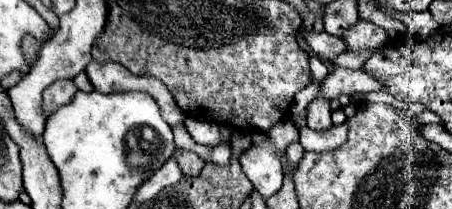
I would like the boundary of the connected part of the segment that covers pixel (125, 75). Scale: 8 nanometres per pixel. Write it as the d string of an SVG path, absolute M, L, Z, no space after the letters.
M91 60L87 64L85 72L87 72L91 84L95 86L95 90L99 90L103 94L129 92L129 90L147 92L159 104L161 114L163 114L163 118L165 118L165 122L169 126L175 126L175 124L179 124L179 122L185 120L185 114L179 110L179 106L175 104L175 100L171 98L171 94L163 86L163 82L159 82L157 78L135 76L125 66L121 66L117 62L111 62L111 60L109 62Z

